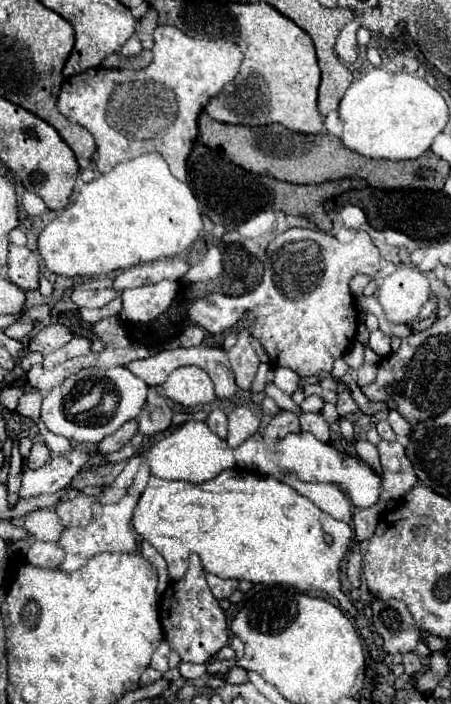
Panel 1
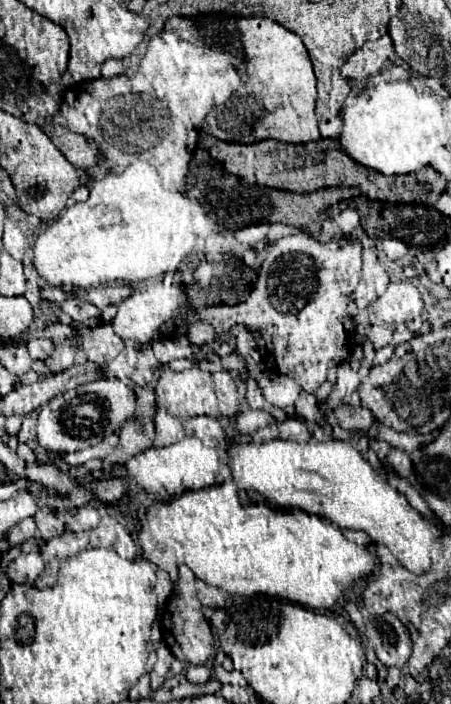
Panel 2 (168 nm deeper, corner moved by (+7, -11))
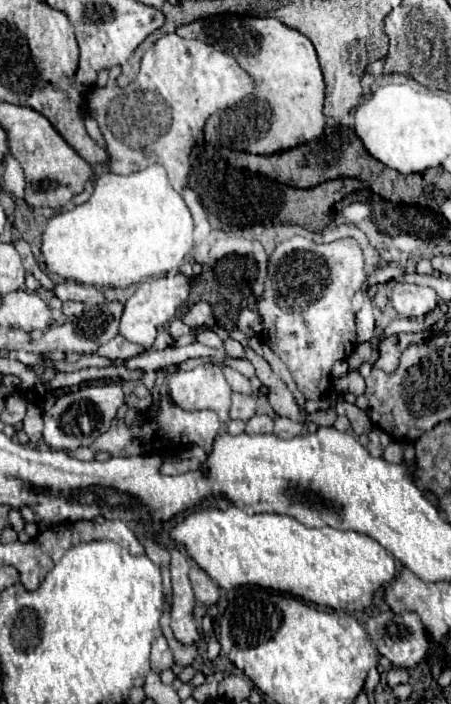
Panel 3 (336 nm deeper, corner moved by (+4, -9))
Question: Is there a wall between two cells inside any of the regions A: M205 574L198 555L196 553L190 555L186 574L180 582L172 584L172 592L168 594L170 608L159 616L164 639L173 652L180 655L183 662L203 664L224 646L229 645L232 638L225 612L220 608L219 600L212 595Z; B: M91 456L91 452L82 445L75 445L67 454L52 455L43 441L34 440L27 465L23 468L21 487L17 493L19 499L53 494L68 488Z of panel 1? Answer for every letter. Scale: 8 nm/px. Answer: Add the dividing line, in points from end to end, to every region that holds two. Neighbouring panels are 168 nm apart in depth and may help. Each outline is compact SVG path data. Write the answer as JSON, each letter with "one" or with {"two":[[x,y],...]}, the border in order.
{"A":"one","B":{"two":[[52,455],[40,467],[32,468],[26,465]]}}

